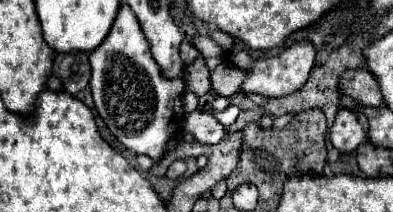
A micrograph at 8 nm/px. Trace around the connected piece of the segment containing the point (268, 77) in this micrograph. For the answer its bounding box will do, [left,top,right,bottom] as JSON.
[228,40,314,96]

